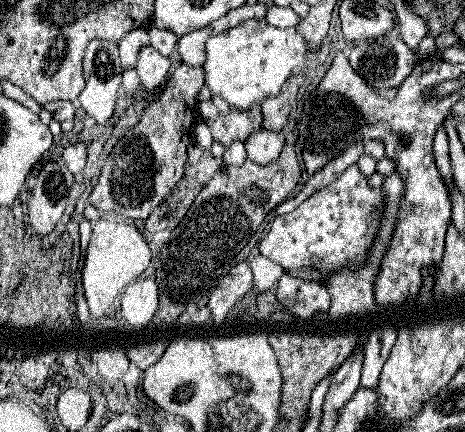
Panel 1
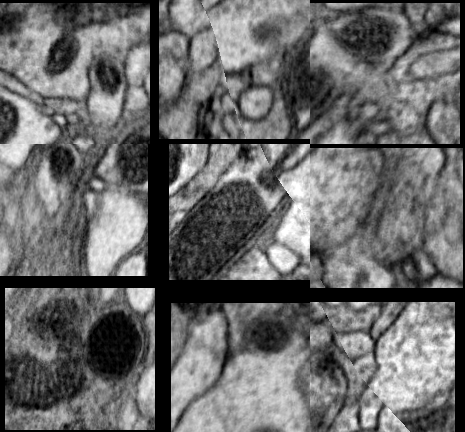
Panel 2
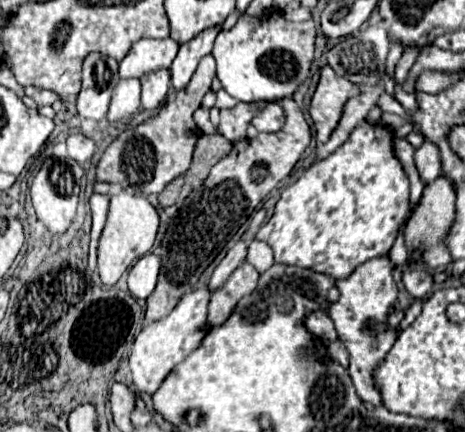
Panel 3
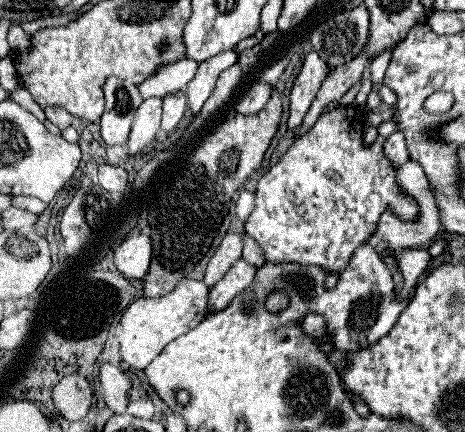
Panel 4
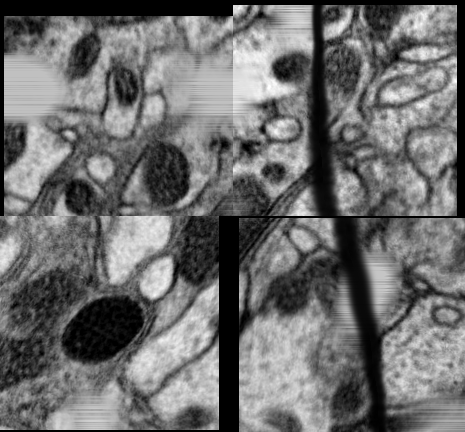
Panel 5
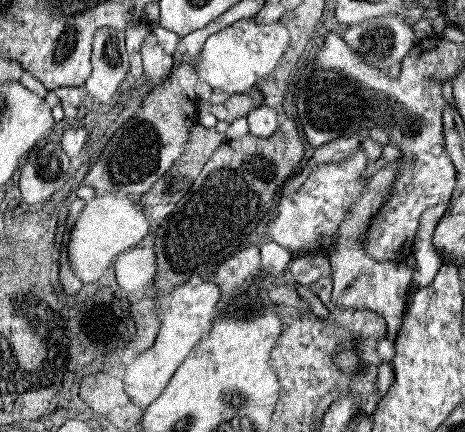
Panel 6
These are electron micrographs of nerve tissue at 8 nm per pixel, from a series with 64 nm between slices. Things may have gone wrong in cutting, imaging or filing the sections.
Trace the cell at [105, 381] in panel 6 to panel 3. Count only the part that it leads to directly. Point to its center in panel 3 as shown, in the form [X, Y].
[123, 404]

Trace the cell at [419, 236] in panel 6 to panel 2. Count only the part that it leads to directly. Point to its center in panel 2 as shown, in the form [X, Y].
[427, 269]

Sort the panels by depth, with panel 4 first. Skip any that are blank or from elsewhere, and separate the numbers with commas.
4, 3, 5, 2, 1, 6

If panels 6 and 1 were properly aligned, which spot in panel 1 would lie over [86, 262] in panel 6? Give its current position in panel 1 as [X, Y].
[94, 294]

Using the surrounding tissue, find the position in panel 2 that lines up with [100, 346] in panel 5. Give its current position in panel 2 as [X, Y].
[115, 367]

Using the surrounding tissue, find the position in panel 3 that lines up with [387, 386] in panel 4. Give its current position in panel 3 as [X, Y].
[395, 390]

